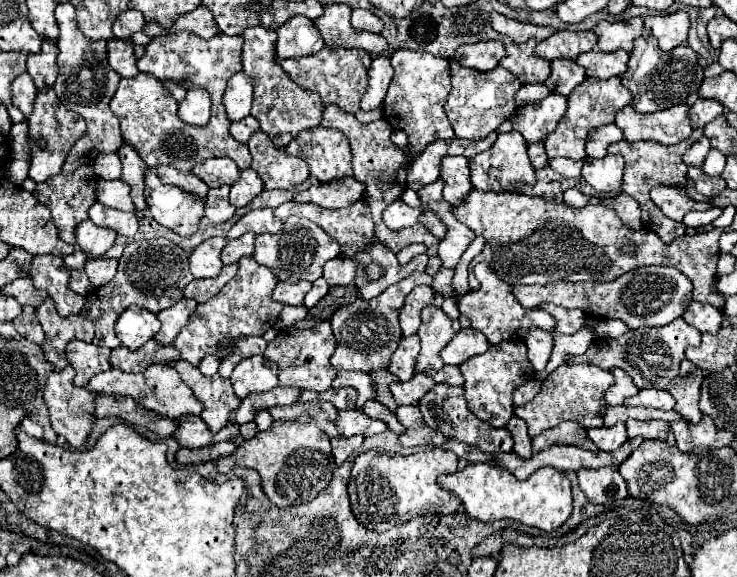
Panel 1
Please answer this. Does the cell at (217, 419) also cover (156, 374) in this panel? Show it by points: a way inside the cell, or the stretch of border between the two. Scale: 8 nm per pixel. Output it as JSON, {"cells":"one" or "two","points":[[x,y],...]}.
{"cells":"two","points":[[168,364],[169,367],[173,367],[179,373],[185,385],[191,388],[193,395],[203,404],[204,409],[200,412],[200,416]]}

